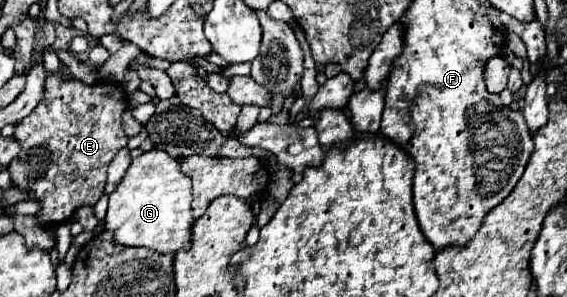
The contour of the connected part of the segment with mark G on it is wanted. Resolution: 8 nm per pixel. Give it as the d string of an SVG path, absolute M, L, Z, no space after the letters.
M150 150L134 158L126 170L126 176L110 196L106 230L114 232L114 238L122 246L144 246L156 252L188 250L192 242L192 182L180 172L180 162L168 156L164 150Z

